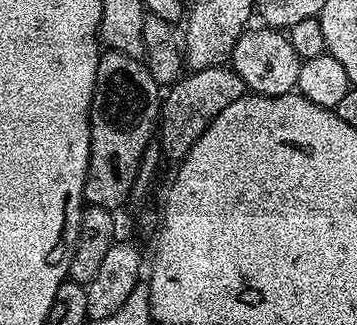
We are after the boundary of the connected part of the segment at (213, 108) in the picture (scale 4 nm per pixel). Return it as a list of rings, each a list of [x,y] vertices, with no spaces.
[[[217,66],[189,71],[181,75],[175,84],[167,89],[160,106],[160,118],[158,121],[158,143],[161,146],[163,155],[168,160],[179,162],[184,159],[185,154],[202,138],[206,126],[230,106],[230,102],[241,100],[246,95],[246,89],[242,78],[231,66]]]

